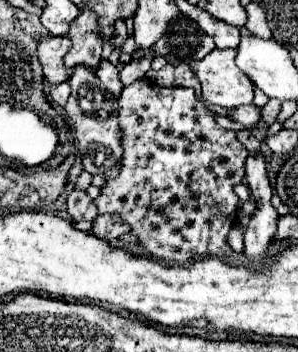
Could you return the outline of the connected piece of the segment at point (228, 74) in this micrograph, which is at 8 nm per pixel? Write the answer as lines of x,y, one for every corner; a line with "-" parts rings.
211,50
203,60
189,64
201,84
203,100
209,104
235,108
253,102
253,84
235,66
235,50

